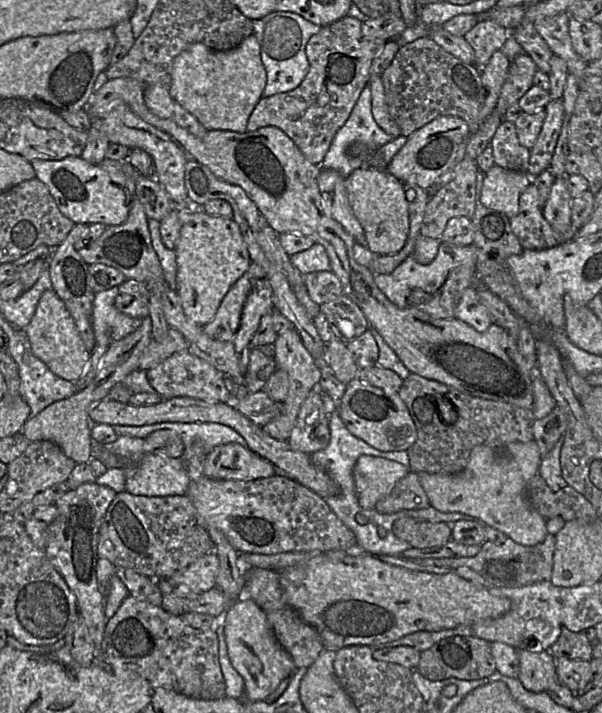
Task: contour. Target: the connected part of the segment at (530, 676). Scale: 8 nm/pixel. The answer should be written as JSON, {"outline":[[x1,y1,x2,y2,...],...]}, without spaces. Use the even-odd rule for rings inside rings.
{"outline":[[517,649,519,654,518,679,531,692,542,692,551,685,559,683,555,660,549,650,532,652,529,649]]}

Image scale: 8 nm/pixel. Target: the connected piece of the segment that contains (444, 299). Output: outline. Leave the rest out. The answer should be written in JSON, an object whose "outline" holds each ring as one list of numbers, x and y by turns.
{"outline":[[441,241,435,259,423,265,408,256,392,272,375,274,374,282,400,308,417,308,433,318,455,318,456,305,465,289,475,280,478,250,475,244,457,246]]}

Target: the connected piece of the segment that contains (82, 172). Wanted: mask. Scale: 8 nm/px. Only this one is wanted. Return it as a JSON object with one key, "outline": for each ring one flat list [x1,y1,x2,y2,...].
{"outline":[[79,156,61,160,32,160,36,178,49,189,61,213,77,224,101,223,116,226,124,223,135,199,136,183,124,174,111,173]]}

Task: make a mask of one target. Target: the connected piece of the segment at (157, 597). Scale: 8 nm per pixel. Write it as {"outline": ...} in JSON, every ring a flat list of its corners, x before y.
{"outline":[[116,566,115,575,124,583,131,595,161,607,163,595,155,578,122,566]]}

